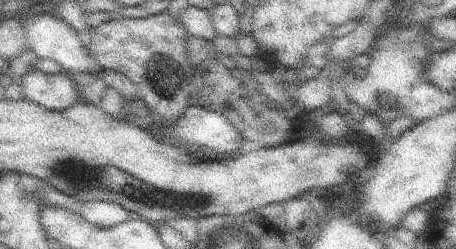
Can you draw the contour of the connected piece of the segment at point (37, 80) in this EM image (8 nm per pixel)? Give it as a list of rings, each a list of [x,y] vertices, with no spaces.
[[[31,69],[27,75],[23,75],[21,87],[27,101],[35,101],[37,105],[57,113],[81,101],[77,85],[67,73],[49,75],[39,69]]]

